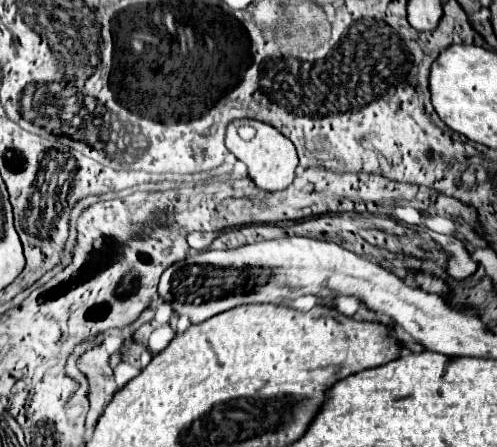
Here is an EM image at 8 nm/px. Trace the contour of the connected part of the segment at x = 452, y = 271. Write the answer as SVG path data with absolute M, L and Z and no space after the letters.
M430 231L430 237L446 251L450 253L450 259L448 259L448 275L456 281L462 281L470 275L476 273L478 269L478 263L470 257L470 253L466 251L464 243L460 239L456 239L454 235L440 235L440 233L434 233Z

